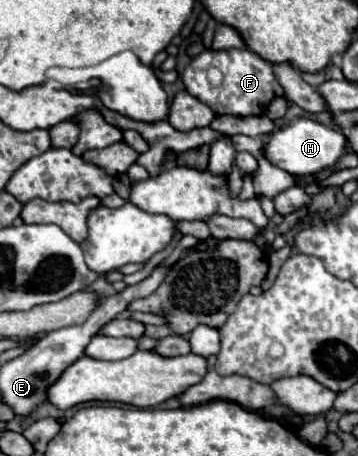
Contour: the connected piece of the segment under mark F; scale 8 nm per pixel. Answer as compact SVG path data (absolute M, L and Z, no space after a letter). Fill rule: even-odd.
M205 49L183 73L185 89L197 97L199 101L207 103L215 115L235 115L235 117L249 117L249 115L265 115L269 103L277 97L283 97L283 87L279 85L273 65L253 53L251 49L227 49L227 51L213 51ZM209 69L219 69L223 73L223 81L219 85L211 85L207 79Z

